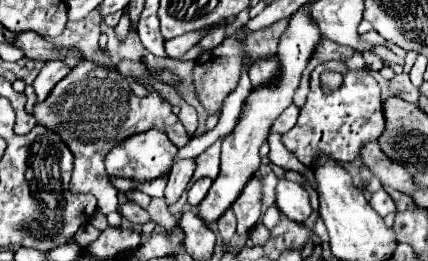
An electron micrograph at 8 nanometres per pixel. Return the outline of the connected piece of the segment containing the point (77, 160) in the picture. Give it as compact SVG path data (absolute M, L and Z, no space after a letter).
M84 60L74 70L70 70L70 74L66 78L62 78L54 86L54 90L50 92L50 96L42 104L36 104L34 106L34 118L36 118L38 124L42 124L46 128L52 128L56 134L60 134L62 140L70 146L70 150L74 154L74 172L72 172L72 178L70 178L70 190L74 194L80 194L80 192L94 194L98 198L98 210L104 216L108 216L110 212L116 212L118 210L118 190L112 188L110 182L106 180L106 168L104 168L104 158L110 152L110 148L114 148L118 142L126 140L128 136L138 134L138 132L144 132L144 130L150 130L150 128L164 130L168 134L168 138L178 148L182 148L182 146L186 146L190 142L190 136L186 134L186 130L180 124L178 116L172 114L172 106L166 100L162 100L158 96L158 92L150 92L148 98L138 98L130 90L126 78L122 78L116 70L98 66L92 60Z

